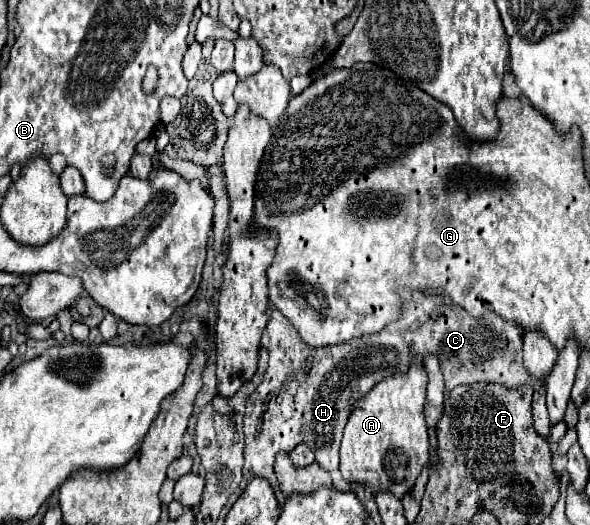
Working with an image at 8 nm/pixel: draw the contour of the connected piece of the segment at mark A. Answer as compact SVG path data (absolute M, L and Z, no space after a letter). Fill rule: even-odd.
M413 358L407 372L383 378L369 390L369 394L353 404L341 442L339 468L345 480L369 484L373 494L379 490L391 490L395 496L403 498L411 492L415 478L429 460L429 436L423 414L425 386L425 366Z

